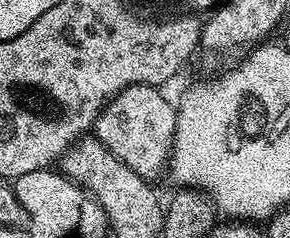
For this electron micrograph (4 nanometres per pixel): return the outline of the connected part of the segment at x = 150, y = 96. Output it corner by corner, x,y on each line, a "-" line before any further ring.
134,84
116,94
103,107
103,113
95,119
93,134
129,170
141,174
148,182
155,182
159,175
166,173
169,168
171,150
175,147
175,114
174,103
170,104
162,96
160,89
153,84

